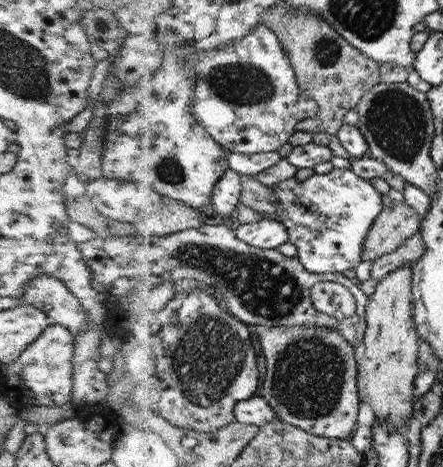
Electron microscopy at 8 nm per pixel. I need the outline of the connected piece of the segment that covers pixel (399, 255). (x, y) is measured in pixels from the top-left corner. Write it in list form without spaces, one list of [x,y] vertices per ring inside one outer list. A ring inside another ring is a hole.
[[[418,233],[412,237],[404,240],[404,243],[400,247],[375,261],[372,270],[372,276],[384,280],[390,276],[390,273],[397,271],[398,268],[403,267],[405,264],[414,262],[422,254],[424,254],[424,241]]]

